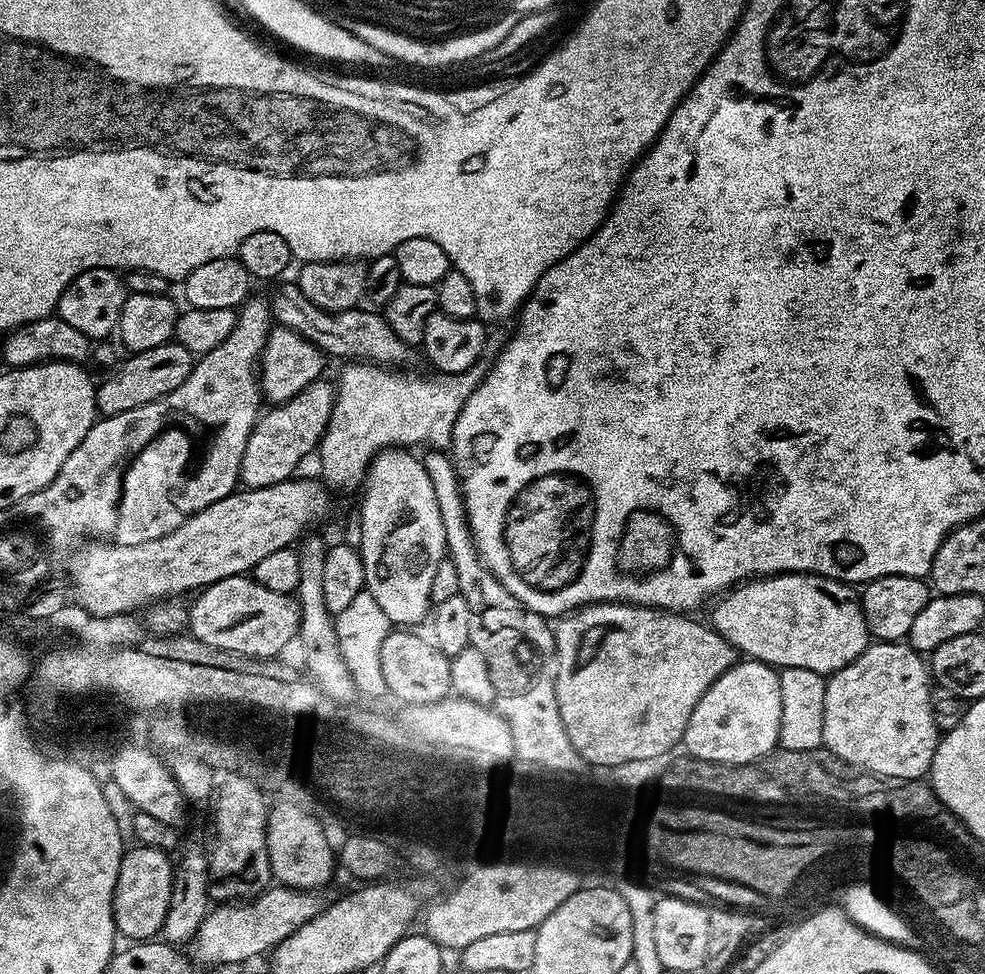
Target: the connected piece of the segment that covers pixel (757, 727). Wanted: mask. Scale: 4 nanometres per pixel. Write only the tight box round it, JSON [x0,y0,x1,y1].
[682,658,782,764]

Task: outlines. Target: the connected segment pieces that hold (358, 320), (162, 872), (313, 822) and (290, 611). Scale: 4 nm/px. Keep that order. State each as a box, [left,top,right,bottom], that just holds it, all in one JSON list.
[[270,282,410,366],[112,846,174,942],[266,803,334,889],[187,575,300,659]]

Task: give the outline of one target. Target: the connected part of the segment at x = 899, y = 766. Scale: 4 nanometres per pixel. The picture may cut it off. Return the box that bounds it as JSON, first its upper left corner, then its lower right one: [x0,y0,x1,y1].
[823,642,941,782]

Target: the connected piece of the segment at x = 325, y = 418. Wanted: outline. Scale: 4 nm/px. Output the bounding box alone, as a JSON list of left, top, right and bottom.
[239,378,336,489]

